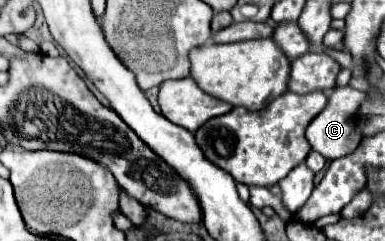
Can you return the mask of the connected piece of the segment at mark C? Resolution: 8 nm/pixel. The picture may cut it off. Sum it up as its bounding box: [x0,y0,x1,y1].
[306,85,366,161]

